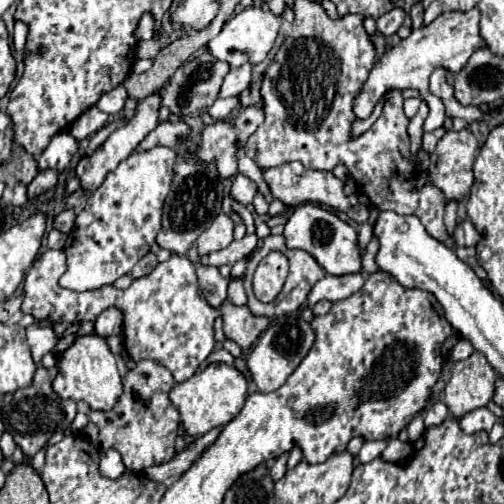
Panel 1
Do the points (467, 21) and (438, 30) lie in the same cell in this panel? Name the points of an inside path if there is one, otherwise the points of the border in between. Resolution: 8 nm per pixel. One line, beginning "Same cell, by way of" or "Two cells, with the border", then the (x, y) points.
Same cell, by way of (463, 18), (452, 23)

